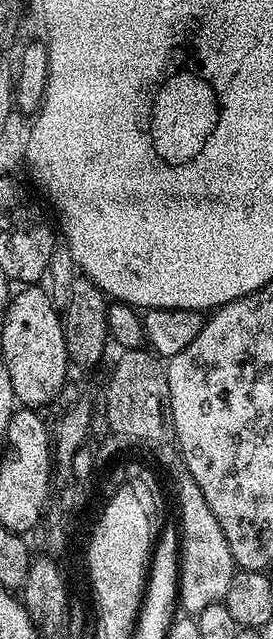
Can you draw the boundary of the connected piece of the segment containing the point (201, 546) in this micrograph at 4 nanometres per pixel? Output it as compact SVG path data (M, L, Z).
M191 473L185 475L185 495L181 495L175 503L185 503L185 546L179 549L177 597L180 610L186 616L196 617L203 609L207 609L207 605L215 605L227 597L227 589L231 589L235 564L231 557L231 545L227 545L227 537L223 537L223 528L219 526L215 513L211 513L211 505L207 505L207 497L203 497Z

